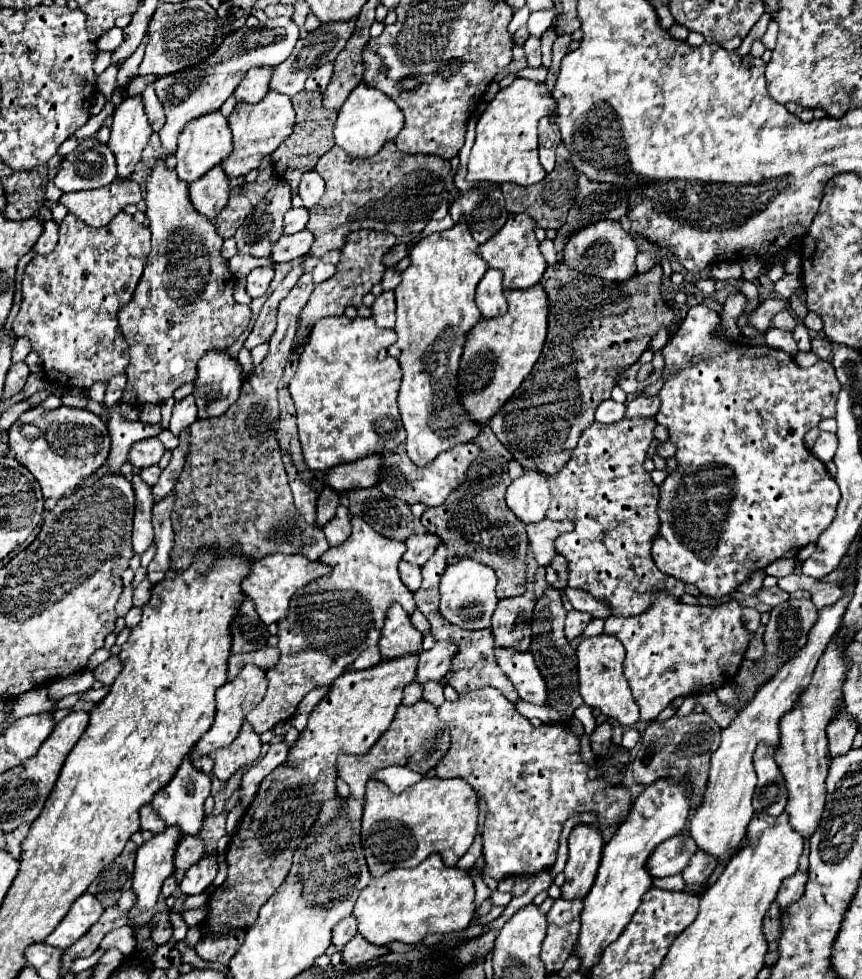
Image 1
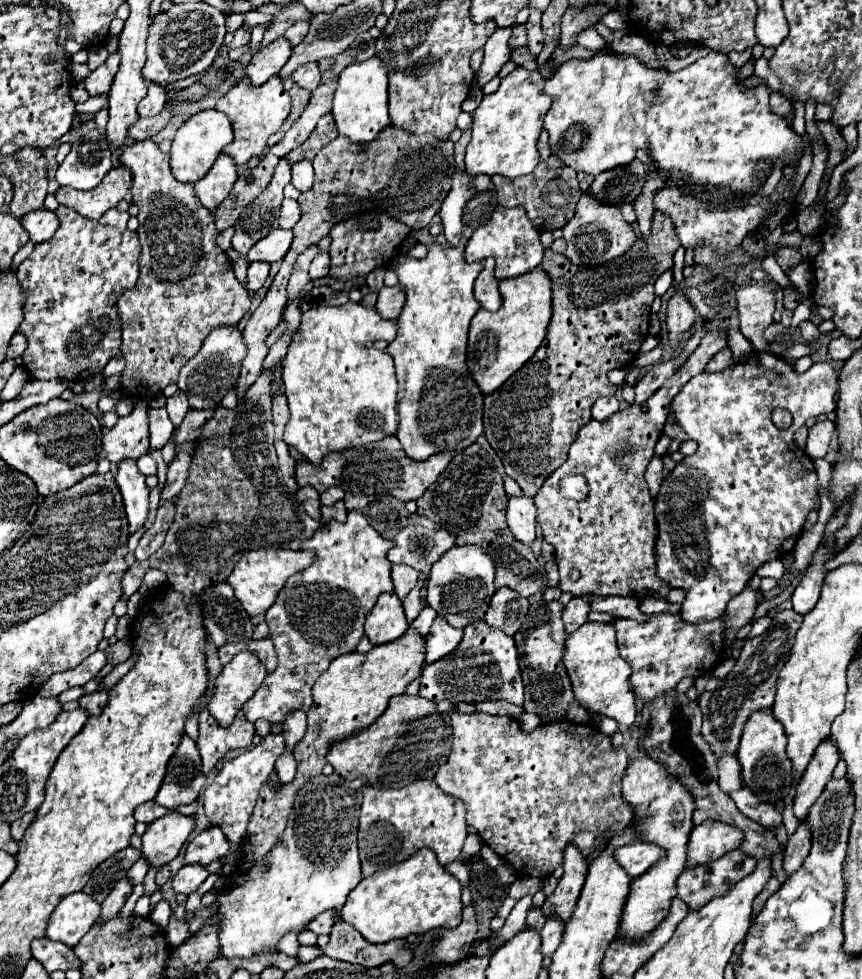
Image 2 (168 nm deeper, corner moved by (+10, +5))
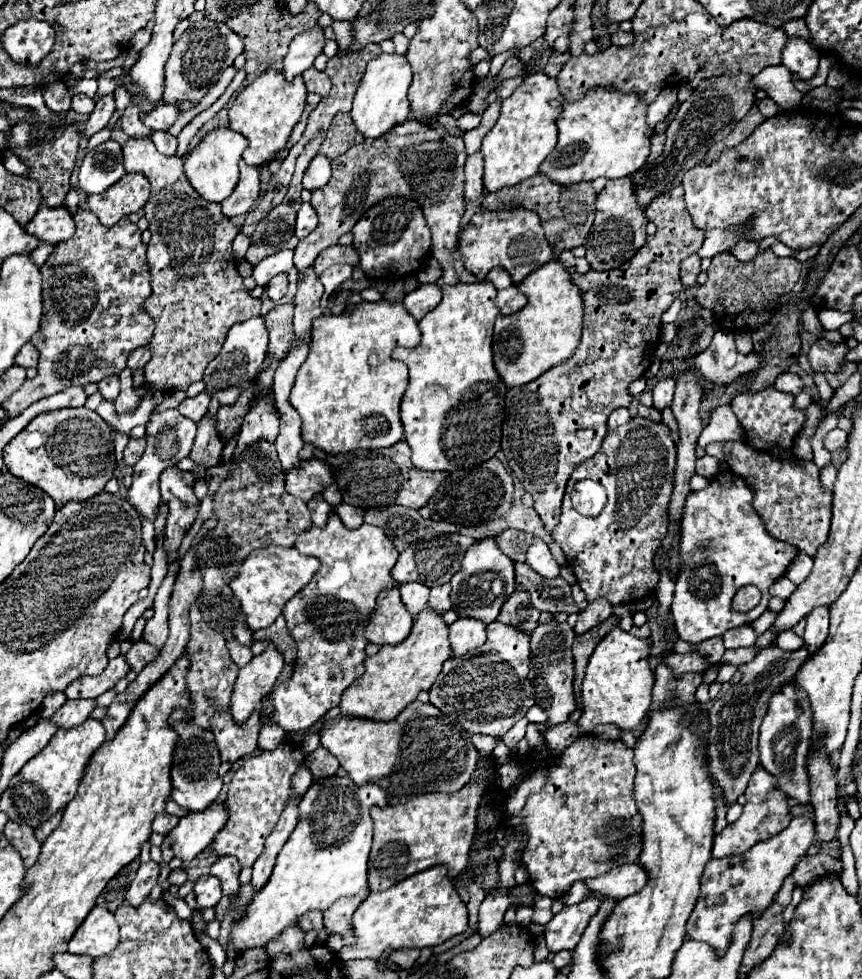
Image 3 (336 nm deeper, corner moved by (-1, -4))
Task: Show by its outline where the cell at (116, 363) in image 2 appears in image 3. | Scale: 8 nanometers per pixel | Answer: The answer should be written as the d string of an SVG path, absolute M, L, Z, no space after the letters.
M138 347L138 349L134 349L134 351L130 353L130 357L128 357L128 367L130 367L132 371L144 367L144 365L148 363L150 355L152 355L152 353L150 353L148 347Z

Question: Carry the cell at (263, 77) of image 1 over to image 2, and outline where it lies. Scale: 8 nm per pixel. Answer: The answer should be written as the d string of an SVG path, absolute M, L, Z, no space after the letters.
M279 36L269 46L261 48L247 66L249 82L253 86L265 84L273 74L281 70L281 66L289 60L289 54L291 54L291 44L283 36Z

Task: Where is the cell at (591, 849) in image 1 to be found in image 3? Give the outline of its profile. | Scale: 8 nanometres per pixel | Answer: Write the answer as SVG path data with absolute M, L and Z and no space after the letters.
M590 895L582 903L564 907L558 915L554 915L554 919L546 925L544 933L548 949L552 953L558 953L562 949L572 951L578 945L588 921L594 917L598 907L600 901L594 895Z

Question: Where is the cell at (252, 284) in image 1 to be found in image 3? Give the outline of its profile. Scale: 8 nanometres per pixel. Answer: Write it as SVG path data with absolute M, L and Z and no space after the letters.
M282 273L282 275L272 277L272 279L270 279L270 283L268 283L268 287L266 287L268 297L270 297L272 301L282 299L282 297L286 295L286 289L288 289L288 277L286 277L284 273Z

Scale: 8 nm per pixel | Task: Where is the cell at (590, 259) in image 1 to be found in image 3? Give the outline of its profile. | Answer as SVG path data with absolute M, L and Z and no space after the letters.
M632 177L608 181L596 197L596 219L584 243L586 259L592 265L592 269L608 271L630 261L636 255L636 251L646 243L646 225L648 219L644 217L644 209L636 205Z

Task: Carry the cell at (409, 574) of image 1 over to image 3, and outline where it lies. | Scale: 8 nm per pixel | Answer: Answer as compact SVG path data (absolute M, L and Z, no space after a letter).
M420 583L400 585L402 603L406 605L406 609L408 609L412 615L420 613L420 611L428 605L428 593L430 593L430 589L428 589L426 585L420 585Z

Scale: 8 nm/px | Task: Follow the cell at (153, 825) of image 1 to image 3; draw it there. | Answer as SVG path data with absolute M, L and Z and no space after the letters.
M158 813L154 823L152 823L152 829L154 833L160 833L160 835L168 835L172 827L178 825L178 817L176 815L168 815L168 813Z

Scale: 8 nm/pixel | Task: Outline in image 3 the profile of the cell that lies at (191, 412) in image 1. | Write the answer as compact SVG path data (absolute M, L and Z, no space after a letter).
M198 393L196 397L186 397L186 399L180 403L178 411L180 411L184 417L188 417L188 419L192 419L192 421L198 423L198 421L208 413L208 405L210 405L208 393Z

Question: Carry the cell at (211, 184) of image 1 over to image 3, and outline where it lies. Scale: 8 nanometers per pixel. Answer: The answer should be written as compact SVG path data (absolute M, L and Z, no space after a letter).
M240 163L240 183L236 187L236 191L222 201L222 213L226 217L238 217L242 213L248 213L258 197L260 197L260 169L252 167L248 163Z

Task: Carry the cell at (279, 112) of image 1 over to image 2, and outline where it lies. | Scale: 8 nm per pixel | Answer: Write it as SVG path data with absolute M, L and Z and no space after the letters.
M271 76L261 86L251 86L247 80L241 80L223 98L219 98L215 108L229 116L233 134L235 134L233 142L223 148L223 154L231 156L233 162L237 166L241 166L241 164L247 164L249 158L263 154L263 150L267 146L267 138L271 134L275 134L281 128L281 124L285 122L285 118L291 110L291 100L289 100L289 94L285 92L279 76Z

